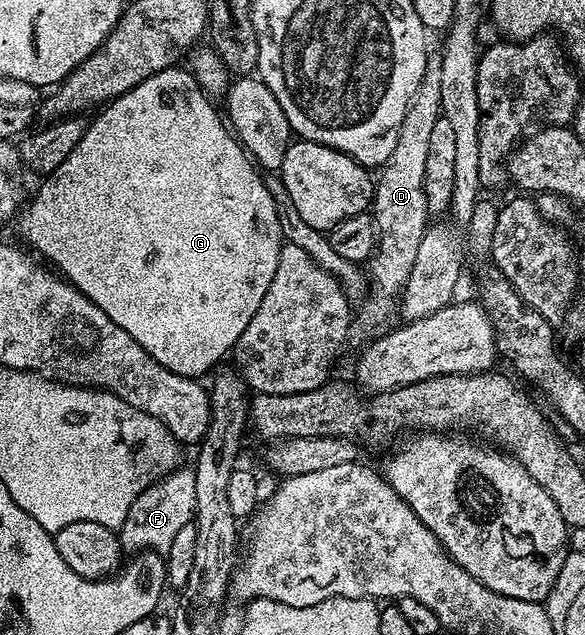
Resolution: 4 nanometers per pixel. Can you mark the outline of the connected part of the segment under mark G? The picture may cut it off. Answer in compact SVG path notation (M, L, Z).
M176 66L174 68L166 68L157 74L153 74L149 78L145 78L145 82L141 82L137 86L133 86L133 90L129 90L125 94L121 94L116 100L111 101L98 113L99 116L94 121L88 123L85 134L81 138L81 142L77 142L77 146L73 146L73 150L69 150L69 158L65 158L65 162L61 162L61 166L57 166L57 170L53 170L42 181L43 185L35 192L35 197L31 200L31 205L23 212L23 236L48 260L51 264L56 264L58 275L66 280L68 284L73 284L75 289L83 296L88 298L97 305L101 310L105 310L105 314L109 314L109 318L113 318L113 322L117 322L117 326L121 326L121 330L125 330L125 334L139 343L140 346L161 366L165 366L165 370L173 370L173 374L181 374L182 376L190 376L192 378L203 378L208 375L220 363L219 359L223 355L230 353L234 349L235 343L241 338L241 334L245 334L245 326L249 326L249 322L253 322L253 314L257 314L257 306L261 306L261 298L265 298L265 290L269 290L269 282L273 282L273 274L277 270L277 258L281 258L281 250L285 243L283 239L283 231L281 230L281 222L277 218L277 206L273 202L273 198L267 189L267 181L261 175L260 169L256 167L250 156L244 152L243 147L239 145L239 141L235 139L235 133L225 123L224 117L214 108L212 97L206 96L201 90L201 86L191 77L190 71L186 67Z

